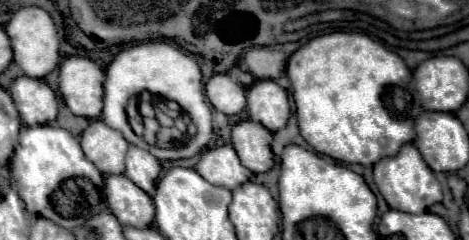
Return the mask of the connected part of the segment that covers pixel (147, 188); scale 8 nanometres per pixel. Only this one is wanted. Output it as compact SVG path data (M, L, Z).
M129 145L125 175L151 197L155 195L155 183L159 179L159 173L161 173L161 165L149 151Z

